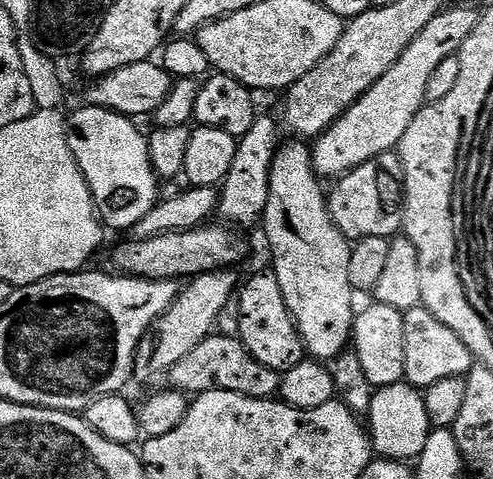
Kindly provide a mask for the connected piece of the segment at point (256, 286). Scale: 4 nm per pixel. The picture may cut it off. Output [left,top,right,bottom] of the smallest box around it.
[239,272,307,375]

